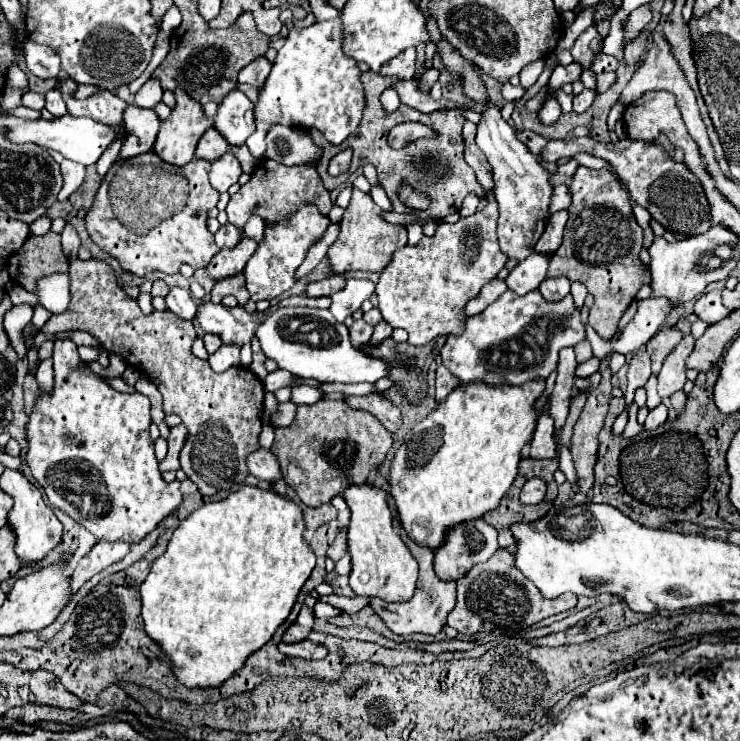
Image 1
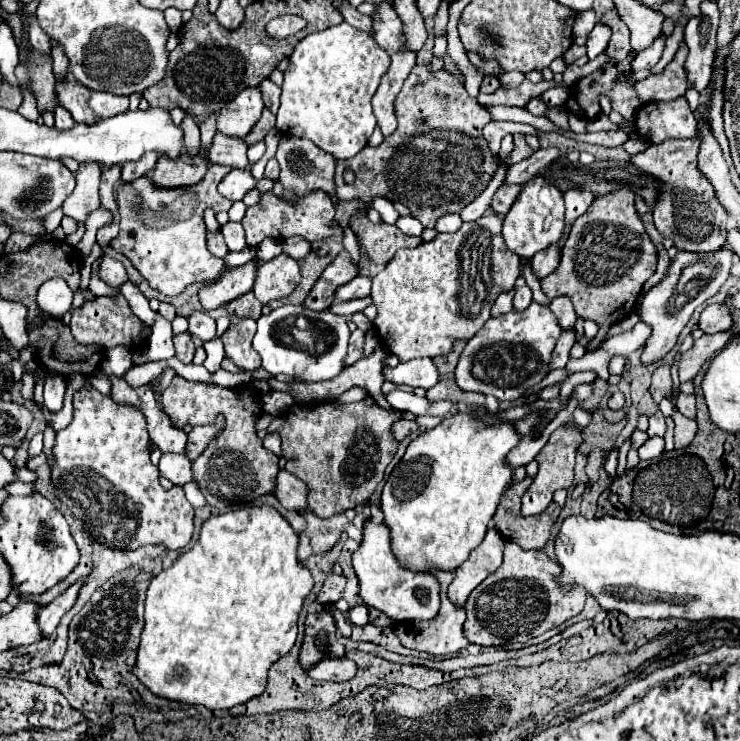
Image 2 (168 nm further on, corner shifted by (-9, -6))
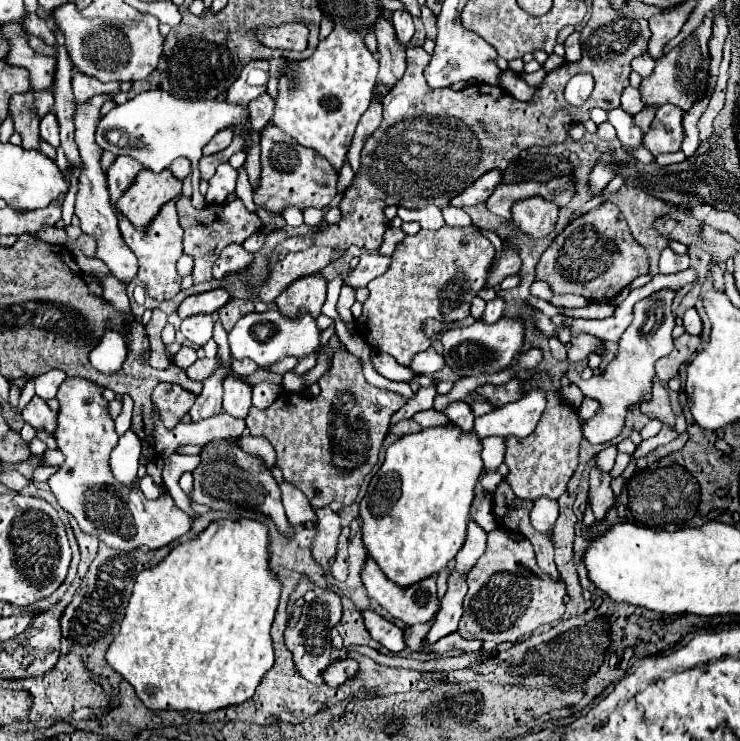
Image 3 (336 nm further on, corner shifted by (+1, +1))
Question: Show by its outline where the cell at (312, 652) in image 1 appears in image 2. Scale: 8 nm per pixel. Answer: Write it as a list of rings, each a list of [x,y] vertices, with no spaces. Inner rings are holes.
[[[348,657],[322,659],[322,663],[316,663],[316,667],[310,667],[310,671],[306,671],[306,675],[324,681],[346,681],[352,679],[354,673],[356,673],[356,663],[350,661]]]

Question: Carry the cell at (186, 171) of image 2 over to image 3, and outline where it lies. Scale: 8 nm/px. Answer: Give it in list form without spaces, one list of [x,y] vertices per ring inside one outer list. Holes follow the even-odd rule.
[[[142,170],[136,182],[124,192],[124,196],[114,204],[116,210],[126,216],[138,232],[144,232],[148,224],[156,218],[160,208],[182,194],[182,182],[174,178],[170,170],[154,174]]]

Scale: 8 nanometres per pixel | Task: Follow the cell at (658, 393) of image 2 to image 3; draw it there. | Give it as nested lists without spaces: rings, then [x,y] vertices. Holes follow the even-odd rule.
[[[654,382],[652,386],[652,400],[650,402],[644,402],[640,406],[640,412],[646,414],[648,418],[658,418],[662,424],[674,428],[674,414],[670,410],[670,400],[668,400],[668,390],[660,384],[660,382]]]

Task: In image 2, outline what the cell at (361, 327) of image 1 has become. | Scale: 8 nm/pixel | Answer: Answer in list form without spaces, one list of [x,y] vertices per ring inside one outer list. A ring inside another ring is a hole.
[[[354,331],[350,337],[350,345],[348,345],[348,361],[346,363],[356,363],[358,359],[364,357],[364,341],[366,341],[366,333],[364,331]]]

